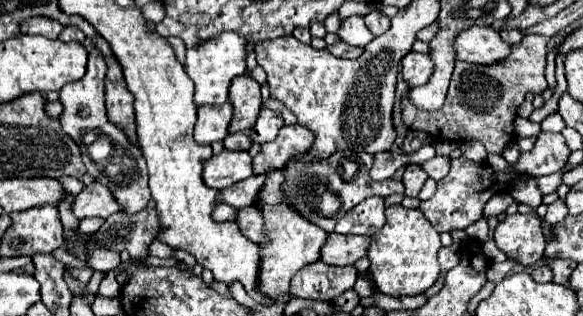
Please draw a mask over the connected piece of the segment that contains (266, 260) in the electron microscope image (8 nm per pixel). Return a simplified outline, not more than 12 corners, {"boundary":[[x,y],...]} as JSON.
{"boundary":[[283,170],[269,174],[257,208],[269,222],[261,290],[287,294],[319,260],[325,230],[281,206]]}

